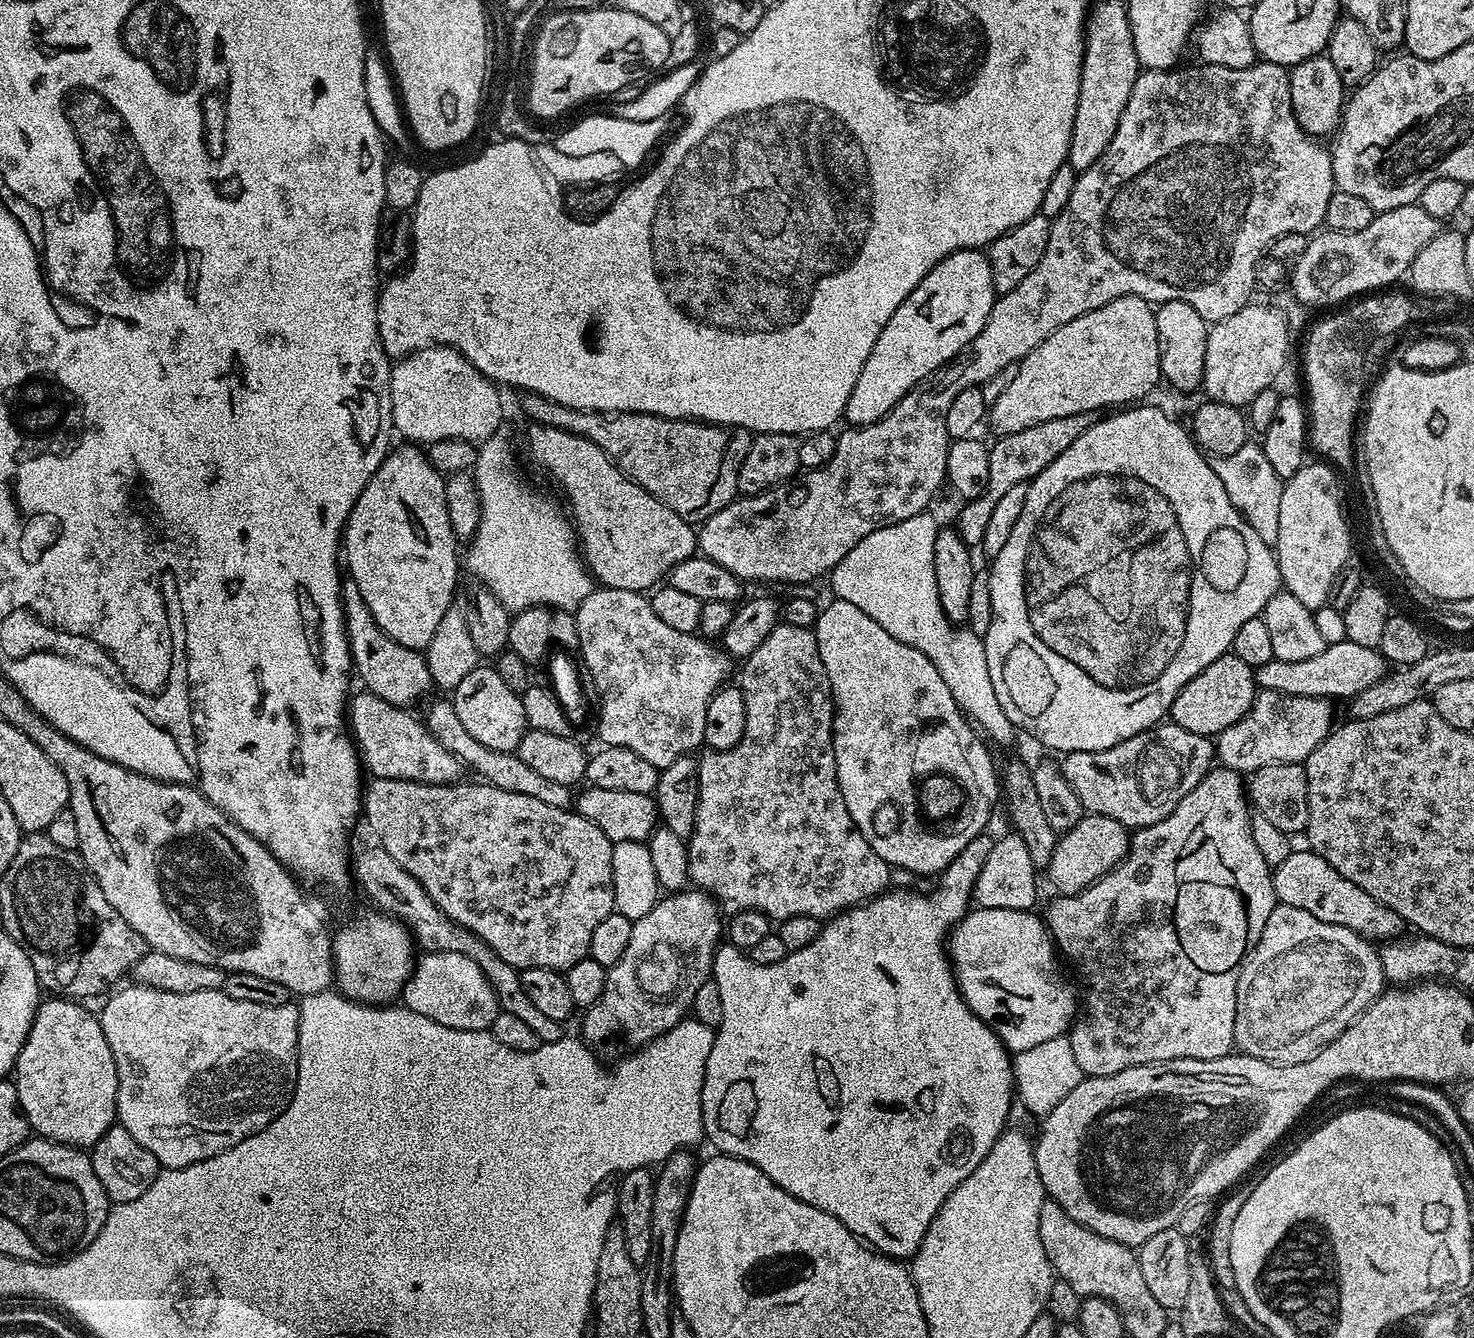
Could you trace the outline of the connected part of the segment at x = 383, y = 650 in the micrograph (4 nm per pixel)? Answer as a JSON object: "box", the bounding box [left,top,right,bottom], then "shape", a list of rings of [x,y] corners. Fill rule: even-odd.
{"box":[342,578,434,708],"shape":[[[350,578],[343,581],[342,599],[348,648],[352,652],[355,675],[360,675],[360,680],[364,683],[361,685],[378,698],[390,702],[395,708],[408,708],[415,700],[422,699],[428,691],[433,691],[434,685],[427,655],[423,651],[402,646],[385,634],[382,626],[374,622],[374,614],[370,614],[366,598],[362,598],[358,586]]]}

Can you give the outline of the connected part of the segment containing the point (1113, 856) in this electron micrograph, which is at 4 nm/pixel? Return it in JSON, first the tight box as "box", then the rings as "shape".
{"box":[1046,814,1129,896],"shape":[[[1084,814],[1073,829],[1057,839],[1054,858],[1050,858],[1046,869],[1049,882],[1057,888],[1055,891],[1059,895],[1077,896],[1124,861],[1129,839],[1129,829],[1122,822],[1105,816]]]}

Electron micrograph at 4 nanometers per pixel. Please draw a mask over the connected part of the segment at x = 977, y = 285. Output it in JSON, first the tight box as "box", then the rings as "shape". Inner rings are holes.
{"box":[843,250,997,425],"shape":[[[980,250],[950,254],[890,314],[890,322],[878,334],[854,390],[846,402],[843,419],[849,425],[873,424],[883,418],[915,384],[921,384],[944,364],[968,347],[990,318],[997,290],[990,274],[990,262]]]}

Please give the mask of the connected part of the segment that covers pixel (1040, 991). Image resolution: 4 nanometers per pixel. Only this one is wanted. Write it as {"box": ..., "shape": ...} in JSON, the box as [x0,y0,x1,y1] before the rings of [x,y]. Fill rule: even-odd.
{"box":[950,906,1078,1054],"shape":[[[976,906],[950,932],[950,959],[960,995],[970,997],[970,1010],[980,1012],[982,1022],[996,1031],[997,1038],[1012,1054],[1065,1035],[1071,1029],[1078,1011],[1078,992],[1073,981],[1068,981],[1060,973],[1061,961],[1056,945],[1051,942],[1039,944],[1024,936],[1008,941],[1004,932],[1011,930],[1012,920],[1024,920],[1025,916],[1022,910],[1010,910],[1006,914],[997,915],[996,921],[992,921],[994,913],[991,908]],[[963,928],[968,928],[969,932],[965,940]],[[992,931],[1000,932],[996,940],[992,936],[984,940],[984,935]]]}

